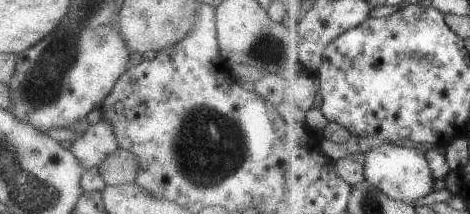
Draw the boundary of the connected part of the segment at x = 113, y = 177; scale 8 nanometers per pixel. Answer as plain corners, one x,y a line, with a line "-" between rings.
118,146
98,164
97,168
105,185
115,186
133,183
138,164
135,155
132,155
127,148

